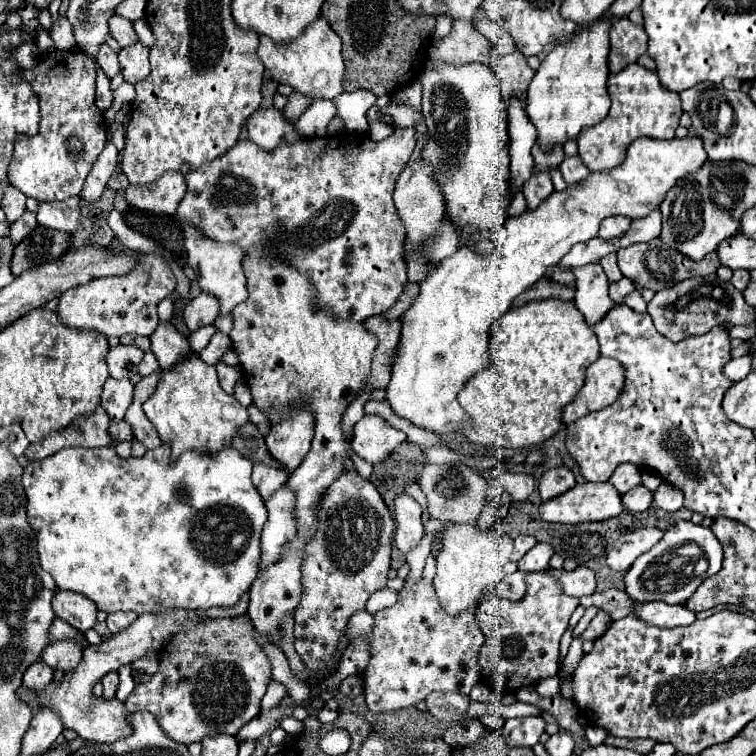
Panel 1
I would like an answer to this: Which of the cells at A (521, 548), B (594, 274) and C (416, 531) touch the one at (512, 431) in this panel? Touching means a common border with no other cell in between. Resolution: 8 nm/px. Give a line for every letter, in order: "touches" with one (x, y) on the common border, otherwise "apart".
A: apart
B: touches (582, 316)
C: apart

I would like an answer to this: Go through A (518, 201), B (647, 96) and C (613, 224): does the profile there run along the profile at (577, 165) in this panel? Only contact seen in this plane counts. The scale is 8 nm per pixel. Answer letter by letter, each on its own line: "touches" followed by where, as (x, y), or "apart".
A: apart
B: touches (584, 163)
C: apart

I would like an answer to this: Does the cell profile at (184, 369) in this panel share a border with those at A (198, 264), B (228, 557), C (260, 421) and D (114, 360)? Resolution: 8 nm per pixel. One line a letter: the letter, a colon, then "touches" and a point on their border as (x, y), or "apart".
A: apart
B: touches (191, 450)
C: touches (248, 414)
D: apart

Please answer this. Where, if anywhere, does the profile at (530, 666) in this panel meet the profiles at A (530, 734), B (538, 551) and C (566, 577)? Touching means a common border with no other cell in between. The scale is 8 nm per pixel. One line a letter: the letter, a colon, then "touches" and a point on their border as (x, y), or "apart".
A: apart
B: touches (537, 570)
C: touches (561, 584)

